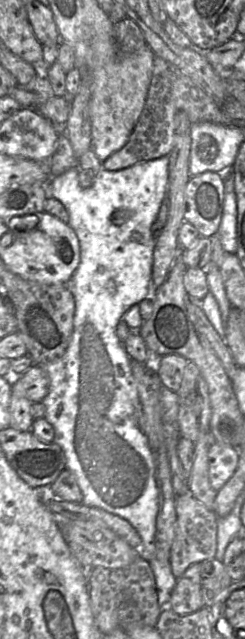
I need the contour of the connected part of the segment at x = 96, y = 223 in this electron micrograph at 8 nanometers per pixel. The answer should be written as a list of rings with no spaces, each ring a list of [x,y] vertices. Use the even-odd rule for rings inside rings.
[[[168,156],[117,171],[101,168],[92,185],[81,188],[79,170],[75,166],[60,176],[52,177],[45,184],[47,198],[59,200],[68,212],[68,225],[79,240],[80,262],[67,282],[75,300],[71,341],[60,358],[38,365],[46,371],[50,379],[49,392],[42,400],[46,408],[44,418],[53,426],[53,443],[63,450],[66,469],[75,476],[83,493],[82,504],[115,514],[136,529],[142,540],[140,556],[149,562],[154,573],[158,602],[162,608],[167,607],[177,578],[172,573],[170,561],[160,561],[156,557],[155,533],[159,509],[156,459],[144,433],[144,416],[132,374],[132,360],[116,335],[116,327],[131,306],[138,305],[152,295],[151,272],[155,239],[150,228],[166,197],[168,170]]]

